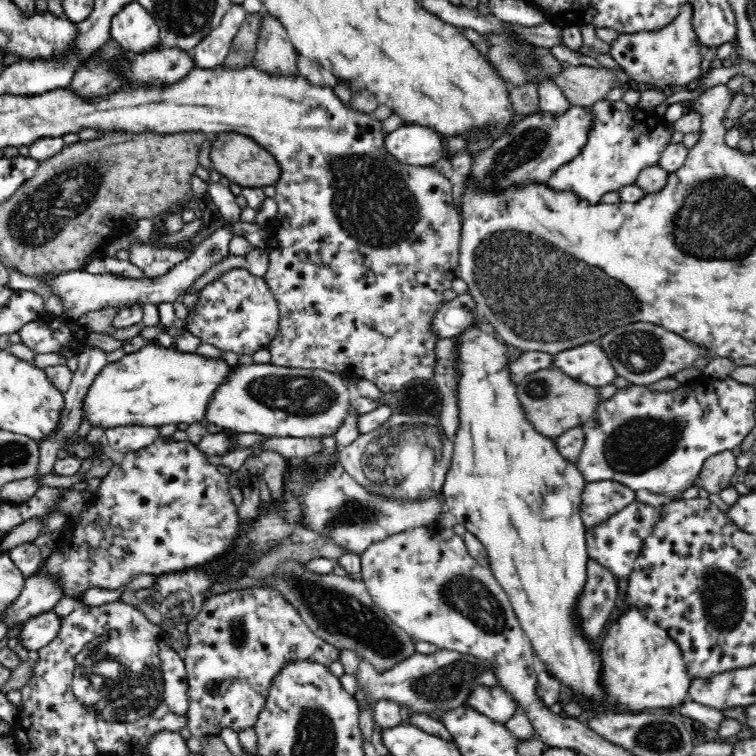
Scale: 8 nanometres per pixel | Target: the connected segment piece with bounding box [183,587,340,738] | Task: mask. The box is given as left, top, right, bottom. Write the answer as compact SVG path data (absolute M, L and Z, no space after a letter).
M250 587L208 597L202 610L187 624L184 665L187 672L187 727L194 737L217 735L223 728L236 732L252 728L266 702L271 680L288 662L312 660L329 667L339 660L339 649L318 638L300 613L274 587Z

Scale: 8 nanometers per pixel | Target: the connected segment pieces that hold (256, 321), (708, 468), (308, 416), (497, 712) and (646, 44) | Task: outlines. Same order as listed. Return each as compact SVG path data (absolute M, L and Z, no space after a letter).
M232 268L201 289L196 308L193 312L188 313L185 320L185 330L197 336L201 342L212 344L223 352L230 350L236 354L252 355L260 348L266 348L267 344L275 337L278 332L279 316L278 303L264 278L254 276L243 268Z
M730 450L710 456L701 468L696 486L705 488L708 493L718 494L730 487L732 476L739 473L736 463L737 457Z
M269 363L237 364L228 374L229 378L219 387L219 392L209 402L205 415L208 423L220 430L232 431L237 434L262 434L268 438L319 438L333 436L345 422L349 411L350 394L347 382L341 376L322 369L301 369L298 367L283 367Z
M476 686L465 704L503 725L514 716L518 708L516 701L502 686Z
M682 7L680 14L670 22L668 26L660 28L660 30L643 31L635 34L619 34L618 39L614 41L610 48L610 55L619 64L619 66L636 82L646 82L653 84L660 90L667 91L671 86L684 86L691 82L696 85L701 78L702 56L705 53L704 47L699 42L698 36L692 27L692 9Z

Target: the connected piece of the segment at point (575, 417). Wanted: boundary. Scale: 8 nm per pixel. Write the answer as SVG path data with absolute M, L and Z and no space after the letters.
M554 366L528 374L516 385L516 389L518 401L522 405L528 423L542 436L548 438L555 438L564 434L566 430L584 426L594 416L594 412L602 402L598 399L600 388L582 384Z

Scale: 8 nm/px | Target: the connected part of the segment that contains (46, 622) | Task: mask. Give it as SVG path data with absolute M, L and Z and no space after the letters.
M53 610L37 614L24 622L17 638L21 638L24 649L40 650L58 636L62 620Z

